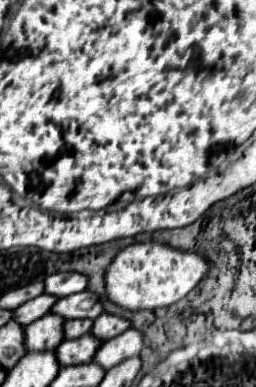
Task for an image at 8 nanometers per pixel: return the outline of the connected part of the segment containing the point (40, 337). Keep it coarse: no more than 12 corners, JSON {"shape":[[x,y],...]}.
{"shape":[[46,314],[24,328],[26,352],[54,350],[62,318]]}

